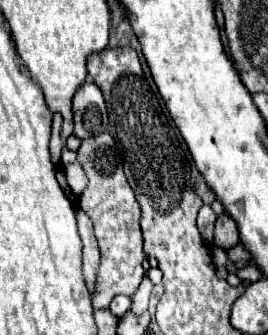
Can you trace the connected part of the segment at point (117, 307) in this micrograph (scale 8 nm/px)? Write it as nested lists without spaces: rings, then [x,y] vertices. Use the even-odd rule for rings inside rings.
[[[117,295],[117,297],[113,297],[109,309],[113,311],[113,315],[123,317],[125,311],[129,311],[129,305],[131,305],[131,299],[129,299],[129,297],[125,297],[125,295]]]

